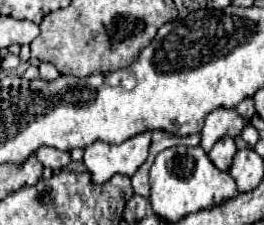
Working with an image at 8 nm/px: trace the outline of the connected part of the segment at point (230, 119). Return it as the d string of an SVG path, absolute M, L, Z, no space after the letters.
M214 109L206 117L206 125L200 131L200 145L208 153L210 147L222 137L238 137L246 125L246 119L240 117L234 109Z

